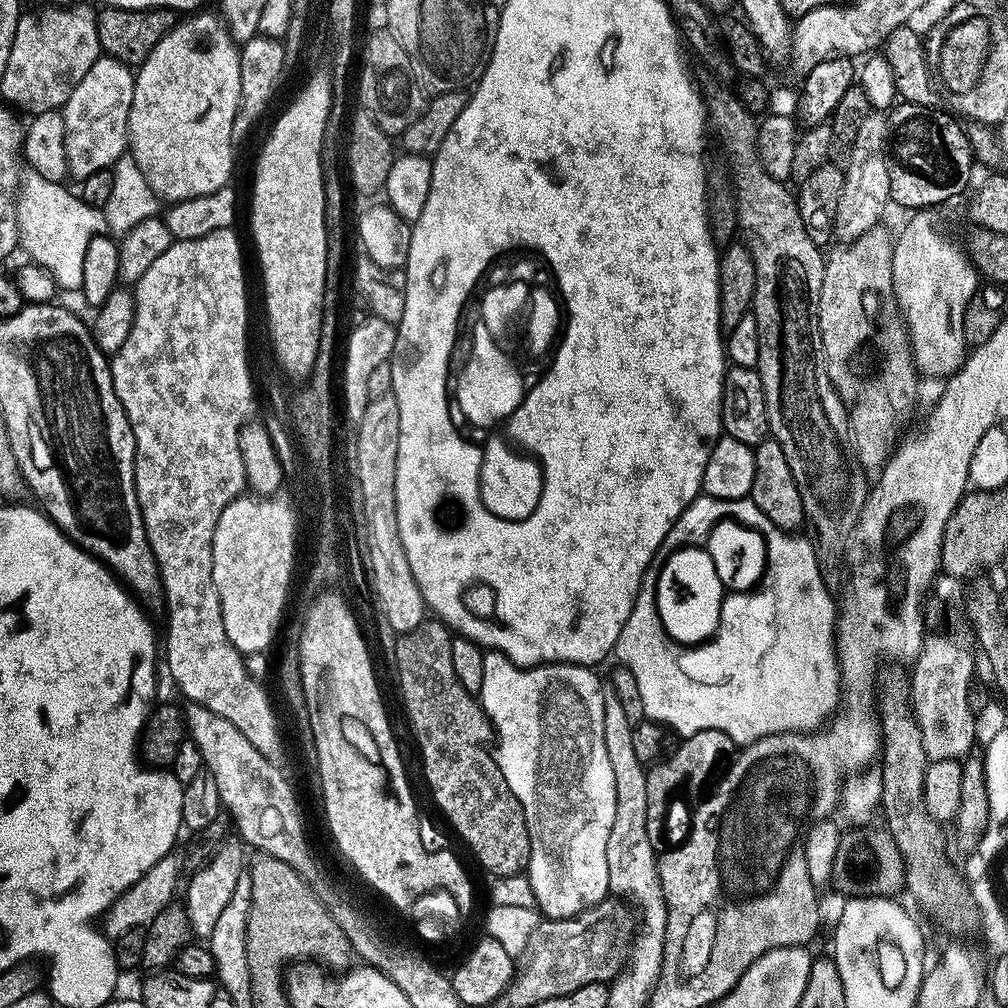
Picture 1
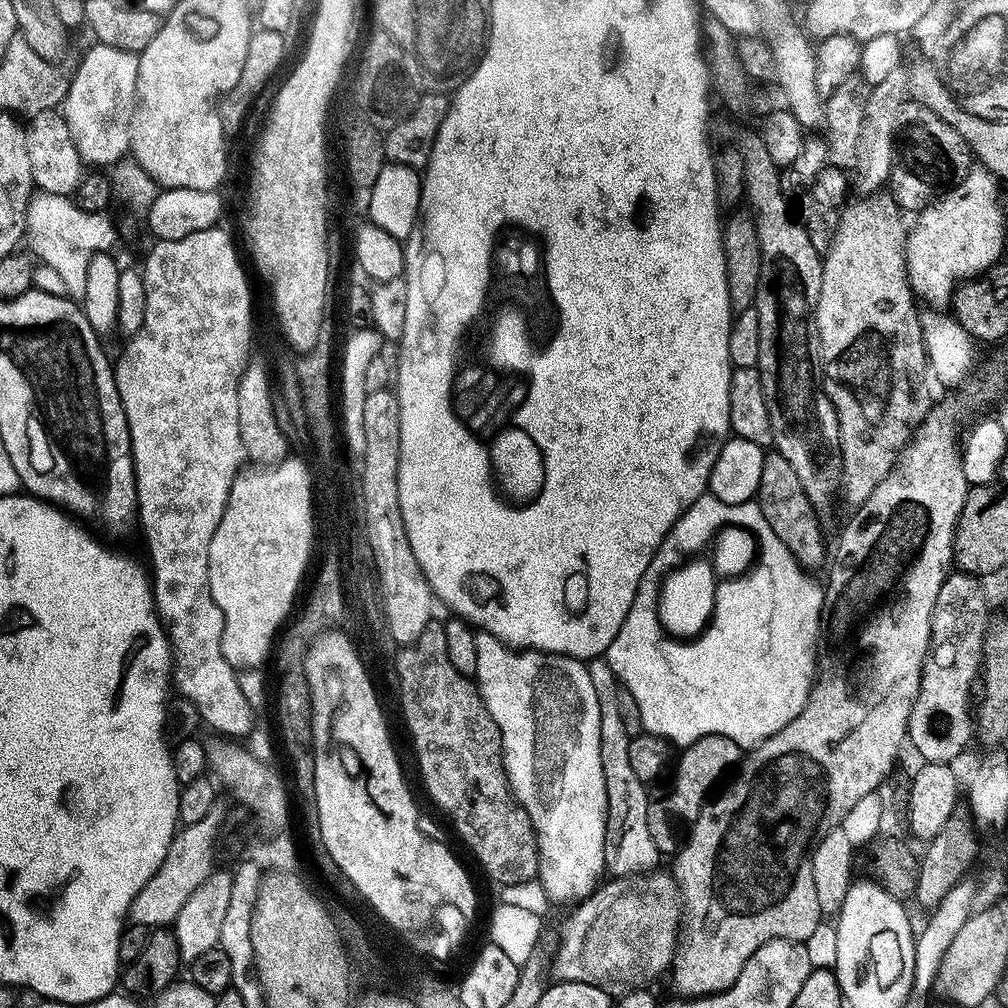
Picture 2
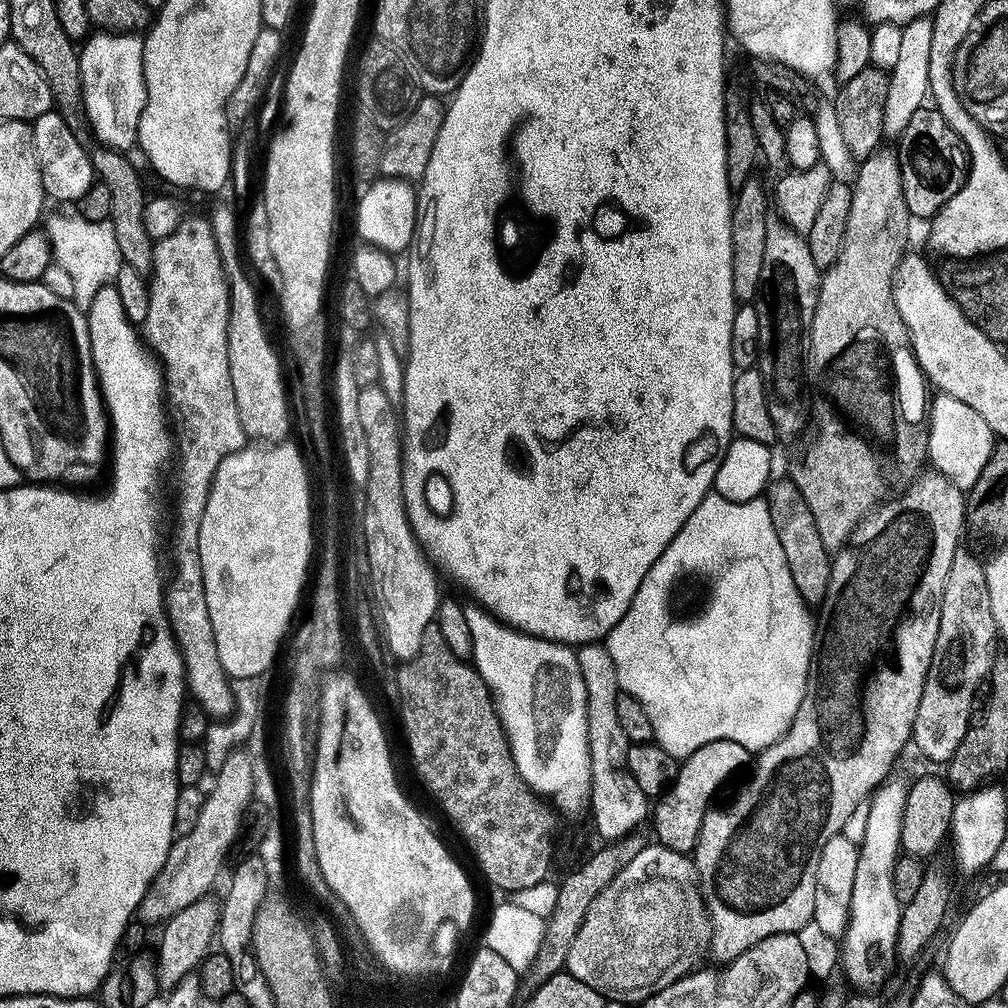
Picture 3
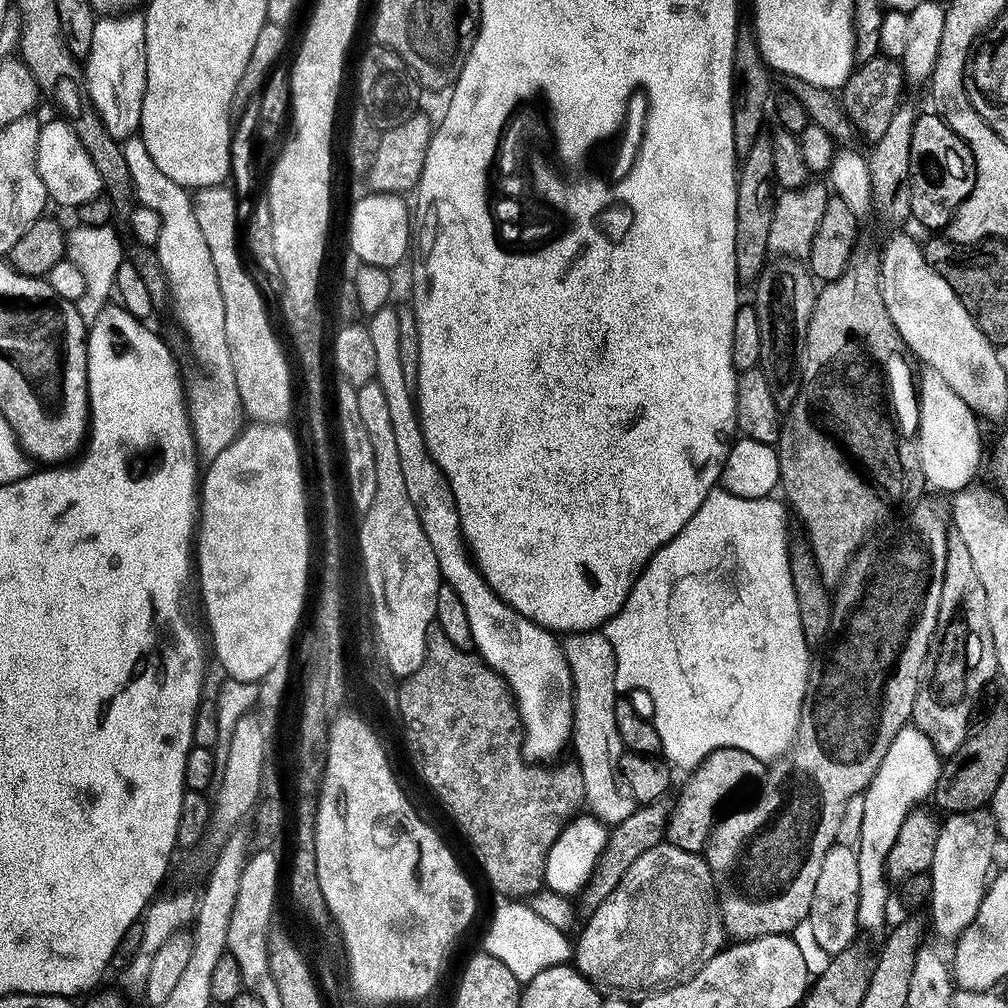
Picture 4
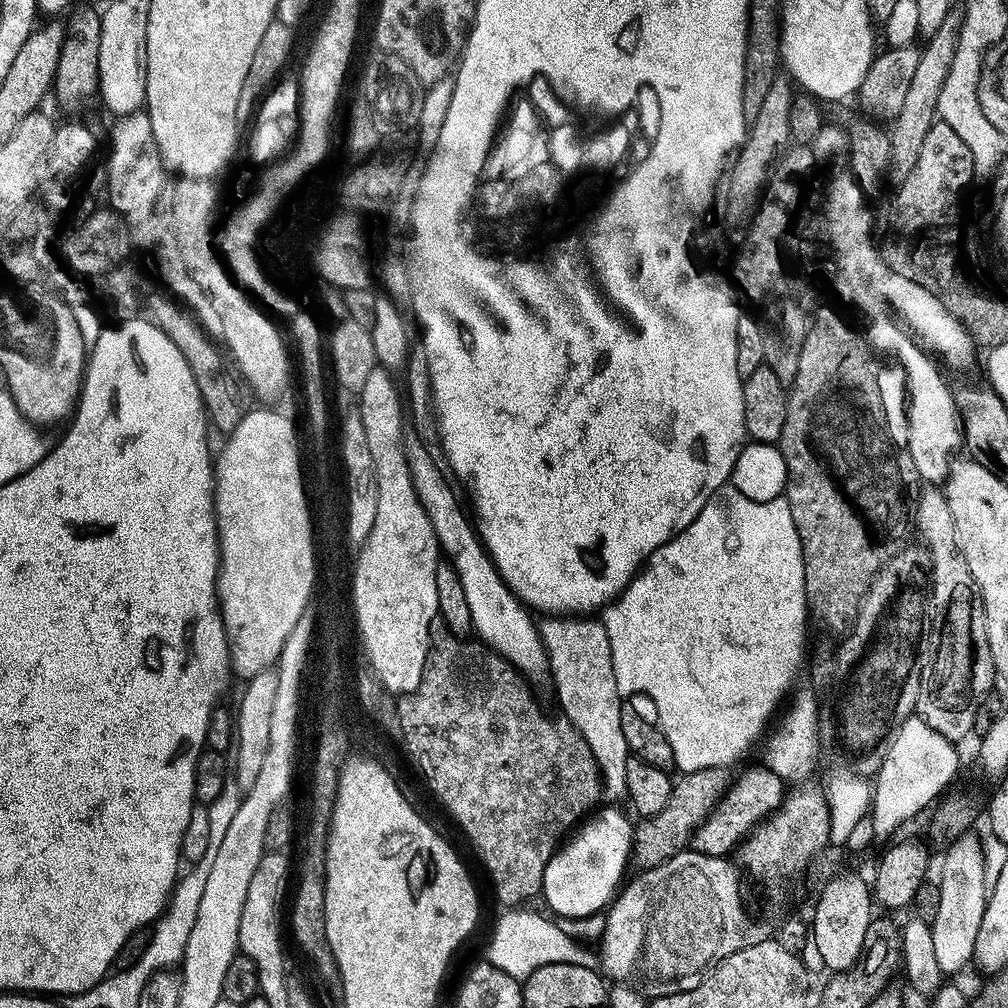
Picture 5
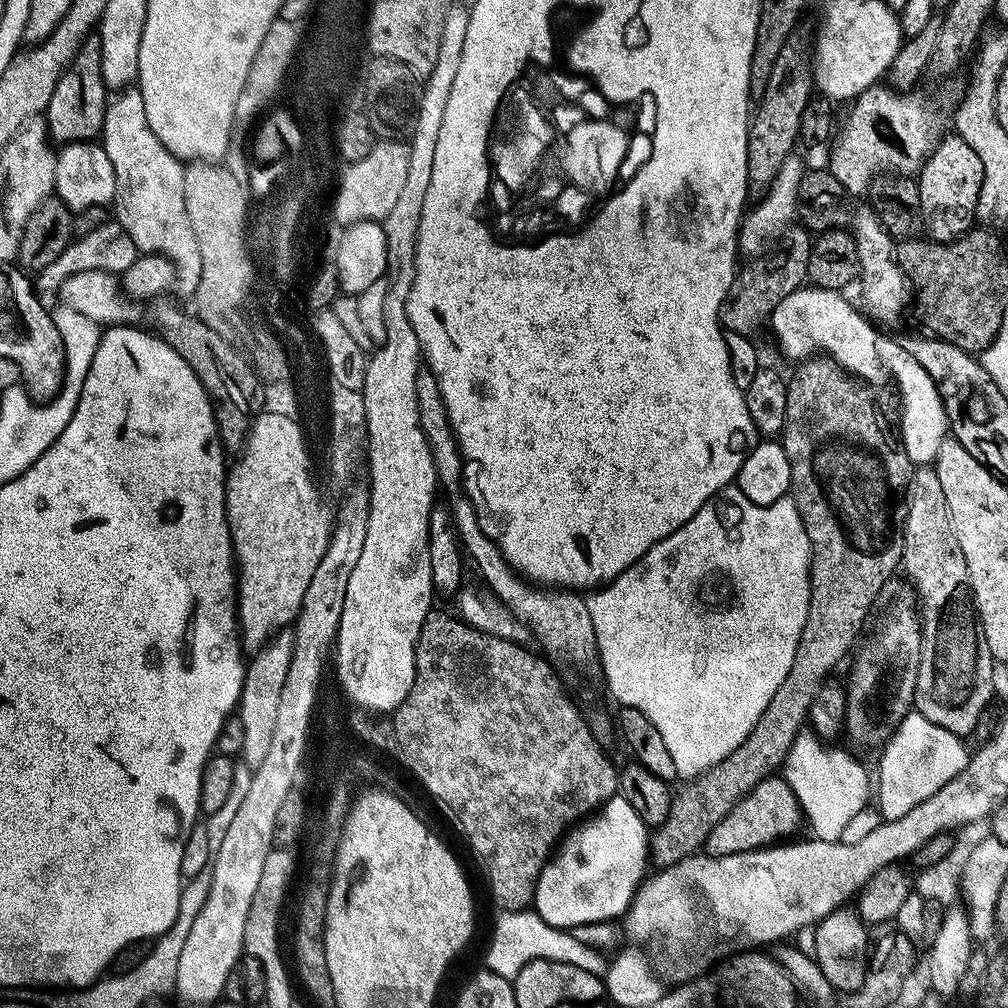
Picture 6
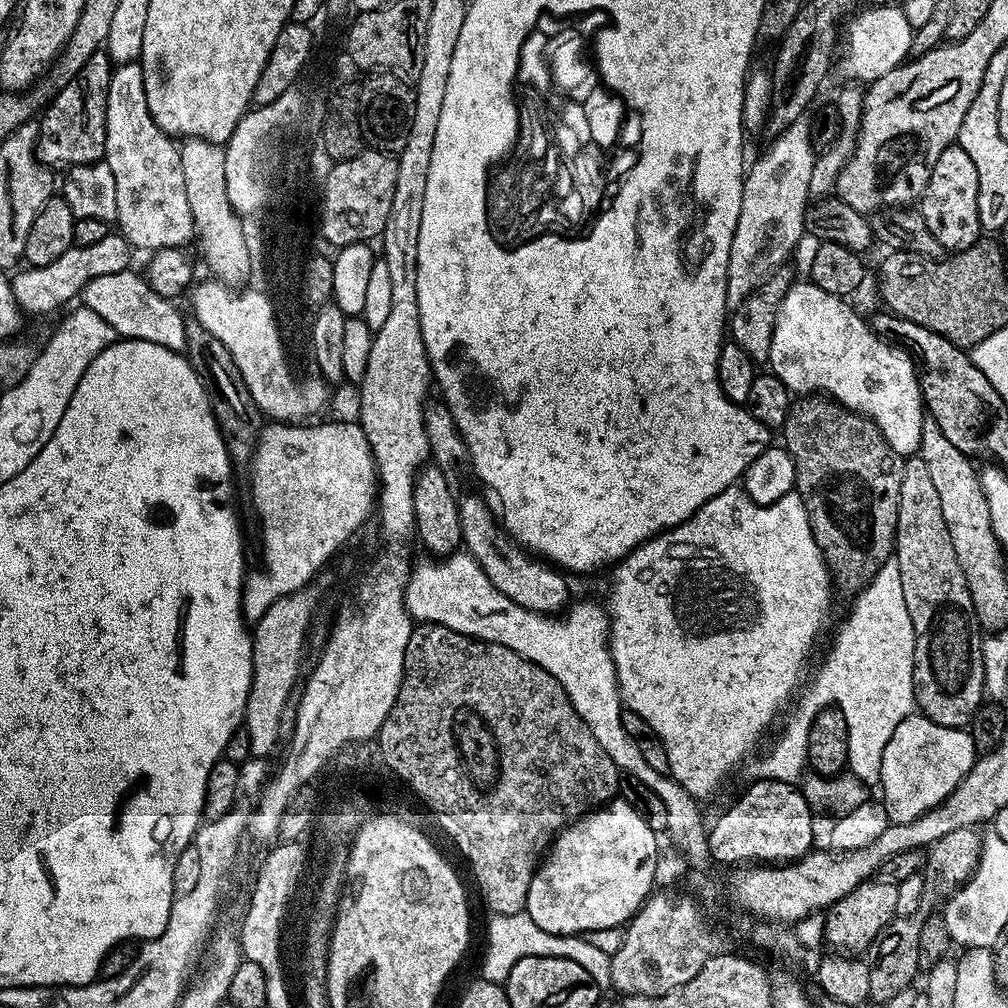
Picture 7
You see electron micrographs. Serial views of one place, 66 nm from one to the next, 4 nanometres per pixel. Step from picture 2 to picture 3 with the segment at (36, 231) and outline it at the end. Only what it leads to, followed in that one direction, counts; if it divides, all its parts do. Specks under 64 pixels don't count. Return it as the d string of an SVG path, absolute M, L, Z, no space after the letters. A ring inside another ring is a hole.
M78 214L71 215L47 215L44 220L44 231L51 242L53 261L64 268L74 280L74 296L90 298L102 285L115 281L123 260L111 220L90 222Z

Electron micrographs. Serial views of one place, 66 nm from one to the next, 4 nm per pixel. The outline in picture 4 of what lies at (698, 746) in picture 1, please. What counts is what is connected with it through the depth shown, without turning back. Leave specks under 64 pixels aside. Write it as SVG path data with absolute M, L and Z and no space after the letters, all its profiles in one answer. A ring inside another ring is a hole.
M719 748L711 752L698 767L687 773L688 781L680 792L680 797L670 808L668 827L666 829L667 843L678 846L678 850L703 853L708 846L708 838L717 823L716 811L720 803L735 790L739 784L747 780L759 781L765 775L766 764L746 750L737 748Z

